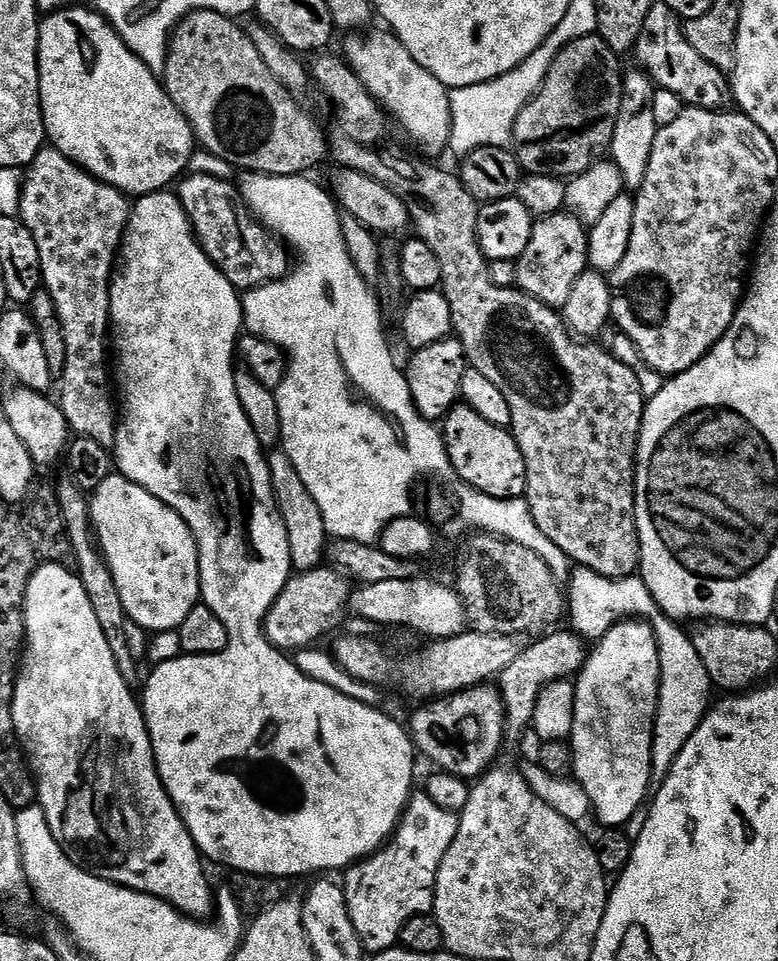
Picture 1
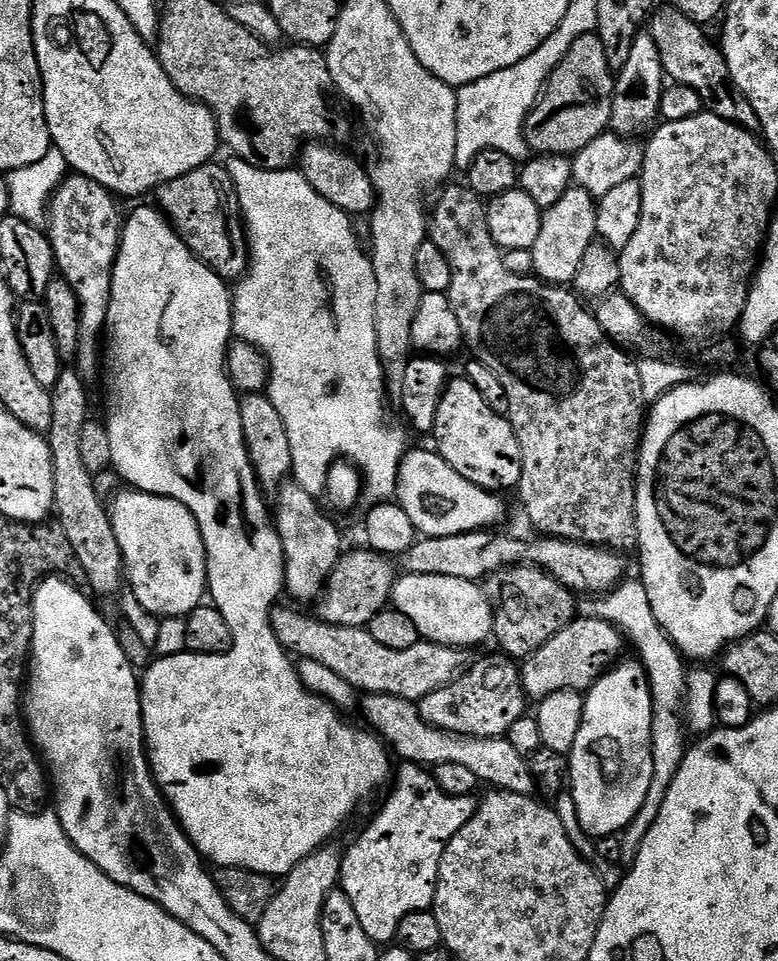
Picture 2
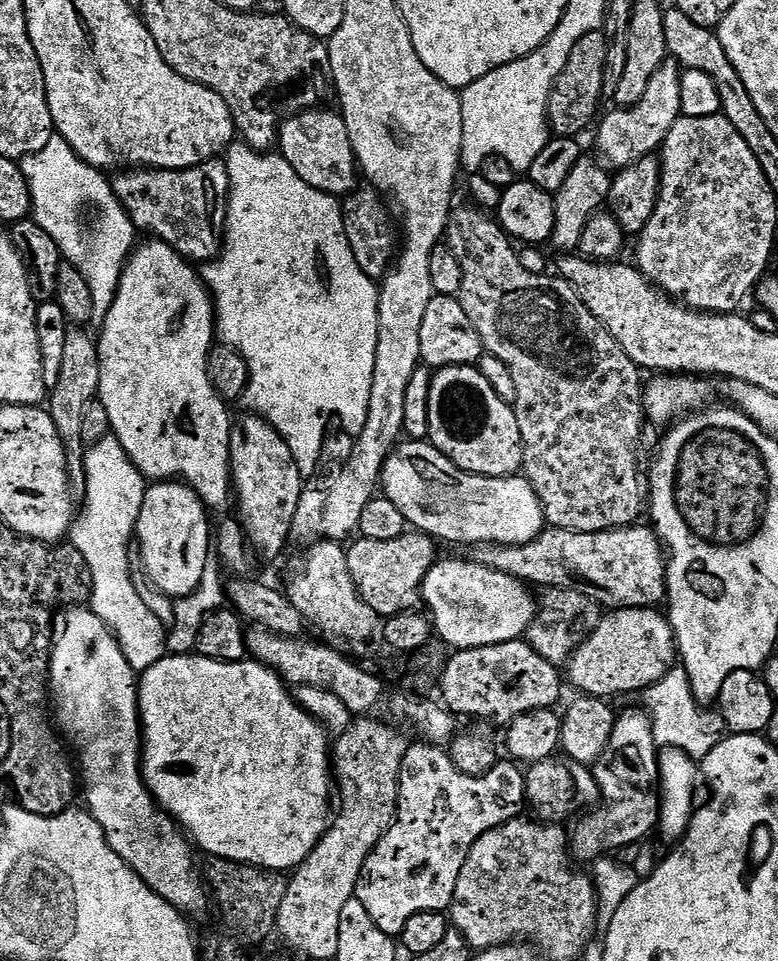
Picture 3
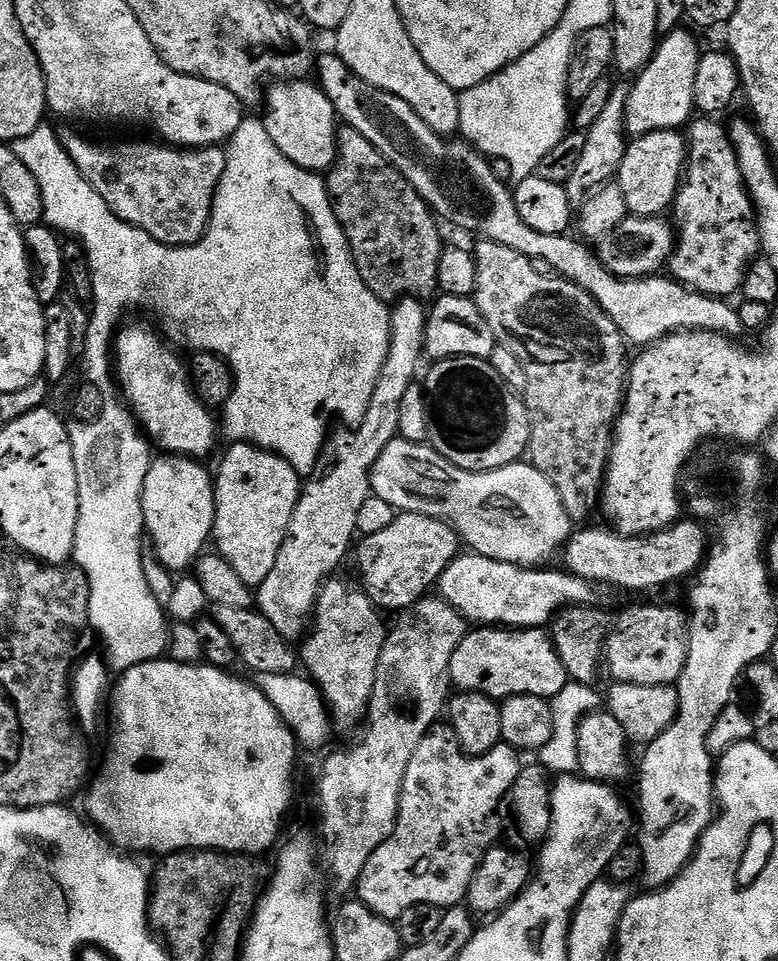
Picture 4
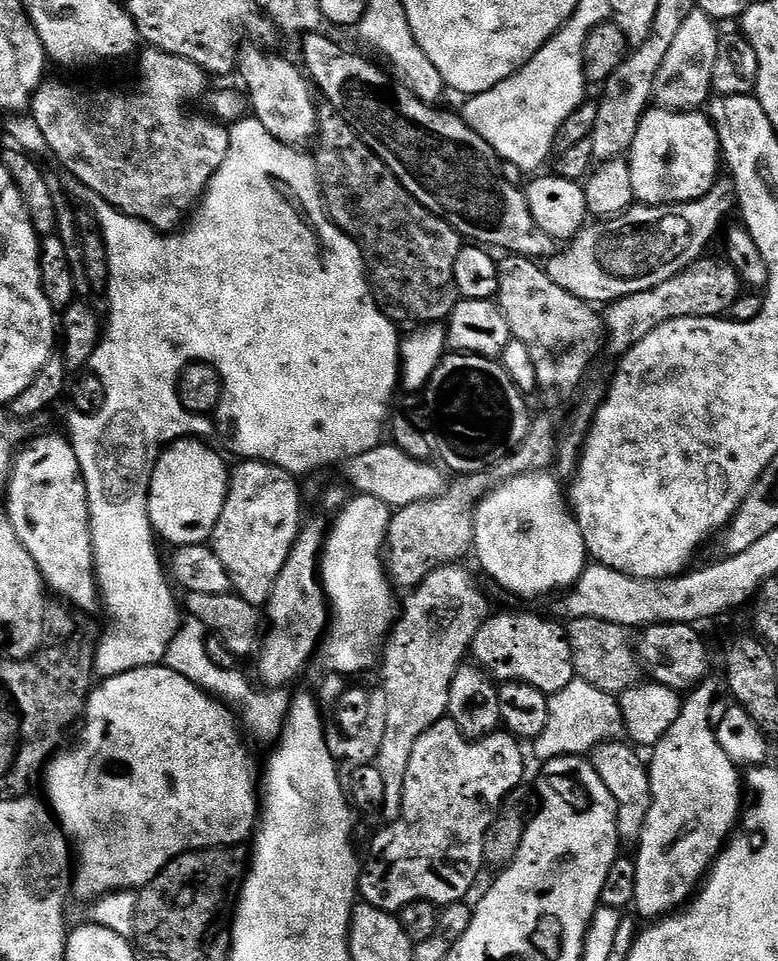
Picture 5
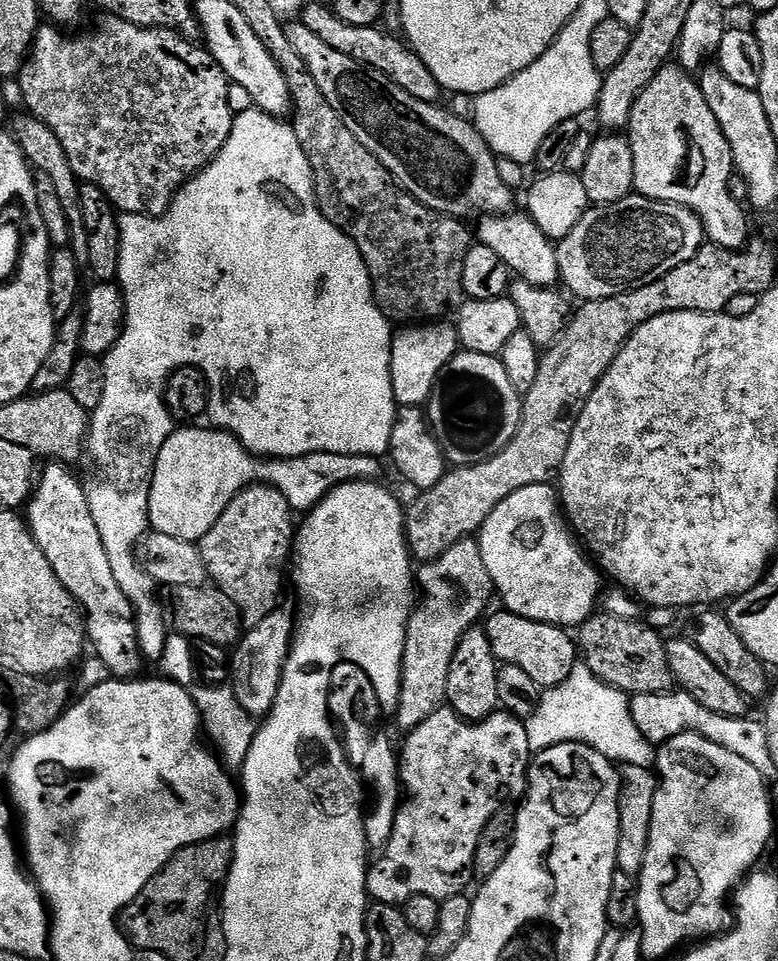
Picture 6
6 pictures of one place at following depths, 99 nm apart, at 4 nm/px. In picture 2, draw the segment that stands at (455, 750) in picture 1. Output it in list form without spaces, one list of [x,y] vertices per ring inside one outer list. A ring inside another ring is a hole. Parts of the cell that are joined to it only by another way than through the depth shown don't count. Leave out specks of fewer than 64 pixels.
[[[503,654],[495,655],[478,661],[472,669],[469,667],[461,671],[445,688],[434,690],[434,694],[426,694],[426,698],[418,702],[425,722],[443,732],[453,732],[456,736],[507,737],[510,726],[526,714],[527,708],[524,707],[529,707],[530,701],[524,695],[517,661]]]

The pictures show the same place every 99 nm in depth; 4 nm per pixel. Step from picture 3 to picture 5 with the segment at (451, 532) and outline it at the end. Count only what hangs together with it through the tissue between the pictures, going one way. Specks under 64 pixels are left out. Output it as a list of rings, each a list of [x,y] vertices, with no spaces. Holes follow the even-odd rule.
[[[391,442],[381,443],[379,448],[351,456],[349,460],[343,461],[343,468],[344,476],[349,480],[347,483],[353,489],[356,487],[357,493],[378,498],[393,510],[405,508],[414,502],[433,500],[441,496],[446,487],[445,473],[439,467],[436,469],[432,462],[410,458]],[[548,472],[513,476],[497,483],[476,505],[472,522],[476,532],[474,548],[477,553],[480,551],[485,574],[492,576],[498,587],[524,600],[571,588],[590,560],[582,530],[570,514],[565,489],[560,489],[559,482]]]

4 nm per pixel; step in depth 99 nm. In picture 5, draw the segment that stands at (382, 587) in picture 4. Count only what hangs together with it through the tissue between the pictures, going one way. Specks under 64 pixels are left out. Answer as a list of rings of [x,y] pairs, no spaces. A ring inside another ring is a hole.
[[[491,471],[457,475],[453,479],[456,481],[453,484],[451,481],[441,496],[436,496],[433,500],[414,502],[410,506],[393,511],[386,541],[386,571],[388,579],[397,589],[417,588],[434,570],[438,570],[444,564],[463,561],[465,559],[463,556],[468,551],[470,553],[473,551],[476,532],[472,529],[472,522],[476,514],[476,505],[492,491],[494,487],[492,475]]]

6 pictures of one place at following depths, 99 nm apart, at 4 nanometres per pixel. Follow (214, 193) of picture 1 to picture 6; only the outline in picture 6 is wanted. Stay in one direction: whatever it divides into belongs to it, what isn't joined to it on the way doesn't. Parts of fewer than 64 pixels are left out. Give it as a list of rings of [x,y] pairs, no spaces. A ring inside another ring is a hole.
[[[107,14],[99,17],[96,29],[85,36],[67,36],[65,29],[60,26],[41,26],[36,29],[36,37],[32,40],[31,49],[18,73],[18,82],[24,95],[23,107],[31,115],[45,123],[58,136],[66,152],[66,158],[73,168],[76,179],[86,184],[98,186],[110,198],[112,205],[124,214],[139,216],[163,216],[164,211],[172,205],[181,186],[212,162],[222,150],[226,138],[230,138],[230,130],[234,113],[230,110],[228,101],[228,75],[218,66],[218,62],[209,54],[207,47],[193,42],[189,37],[182,36],[171,28],[143,28],[134,26],[117,16]]]

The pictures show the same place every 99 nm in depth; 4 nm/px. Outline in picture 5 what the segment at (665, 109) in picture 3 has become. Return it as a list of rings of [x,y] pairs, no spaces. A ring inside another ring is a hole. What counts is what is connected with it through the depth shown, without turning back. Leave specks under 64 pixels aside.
[[[694,10],[682,22],[677,36],[666,53],[666,62],[658,70],[656,85],[652,91],[655,107],[669,108],[671,112],[694,112],[703,109],[713,95],[714,61],[718,59],[721,29],[717,21],[706,13]]]

